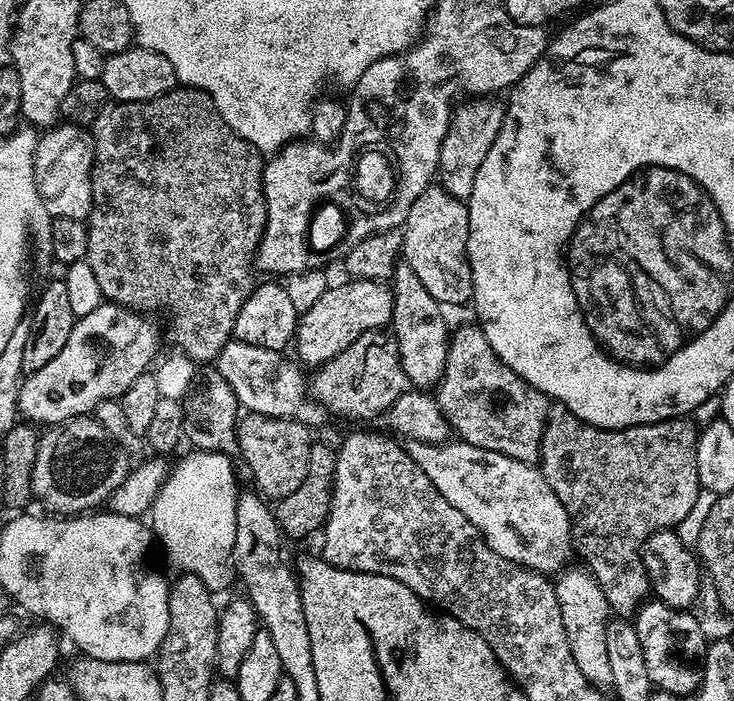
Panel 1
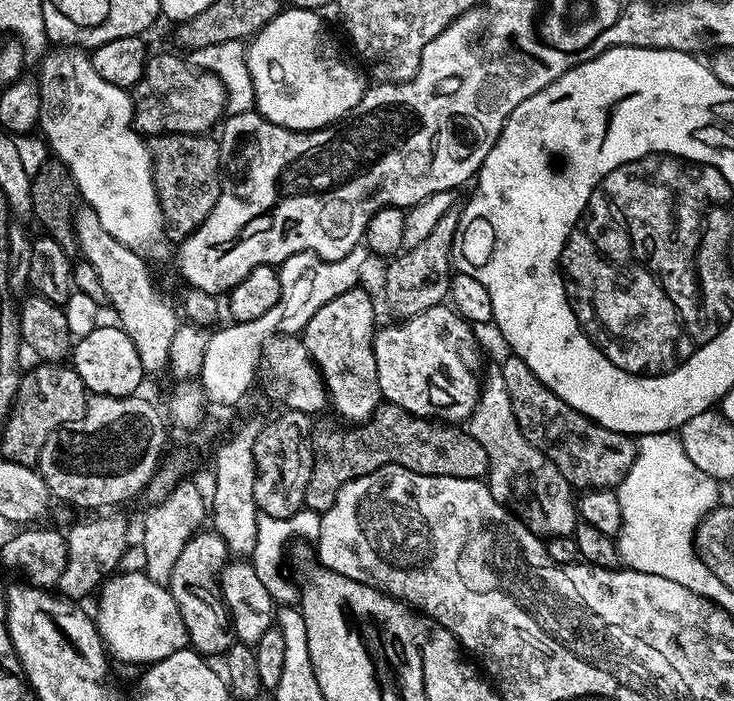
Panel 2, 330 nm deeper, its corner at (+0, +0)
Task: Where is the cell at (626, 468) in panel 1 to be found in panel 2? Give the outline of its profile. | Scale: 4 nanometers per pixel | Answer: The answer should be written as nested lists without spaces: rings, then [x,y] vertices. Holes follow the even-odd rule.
[[[508,354],[505,355],[504,364],[499,365],[502,378],[506,382],[506,394],[510,394],[510,406],[514,406],[514,418],[522,430],[526,439],[534,445],[566,478],[566,482],[571,484],[576,490],[591,490],[593,488],[615,489],[620,484],[630,470],[631,464],[636,458],[637,445],[633,437],[626,436],[622,432],[615,432],[609,428],[603,428],[601,424],[595,424],[592,419],[585,416],[584,413],[574,410],[558,394],[554,394],[545,384],[522,362],[522,358]]]

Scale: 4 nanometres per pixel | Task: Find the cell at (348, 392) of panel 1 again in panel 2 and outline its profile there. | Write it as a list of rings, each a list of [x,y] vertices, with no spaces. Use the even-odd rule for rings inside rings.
[[[453,206],[442,214],[434,226],[434,231],[413,248],[404,248],[399,254],[387,261],[388,269],[384,272],[384,300],[397,321],[409,320],[411,316],[430,310],[430,306],[445,303],[450,296],[450,271],[448,263],[454,260],[452,248],[456,242],[456,231],[460,221],[461,209]]]

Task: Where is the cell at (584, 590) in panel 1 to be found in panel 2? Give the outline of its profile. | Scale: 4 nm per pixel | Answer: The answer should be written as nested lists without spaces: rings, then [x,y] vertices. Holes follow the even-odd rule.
[[[493,366],[488,372],[488,377],[483,377],[480,397],[476,408],[466,421],[466,431],[478,442],[482,442],[482,450],[486,450],[488,459],[486,483],[499,504],[515,512],[537,537],[571,536],[575,533],[578,523],[578,504],[574,499],[574,489],[566,482],[566,478],[562,478],[558,466],[554,466],[554,462],[550,462],[550,458],[546,458],[546,454],[539,452],[522,434],[514,418],[514,406],[510,406],[510,394],[506,394],[506,382],[499,367]]]

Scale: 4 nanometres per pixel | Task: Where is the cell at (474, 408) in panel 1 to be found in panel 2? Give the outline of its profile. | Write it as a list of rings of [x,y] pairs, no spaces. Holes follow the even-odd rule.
[[[447,303],[430,306],[409,320],[392,322],[389,328],[381,327],[372,337],[381,397],[425,420],[453,426],[467,421],[476,408],[481,385],[471,364],[476,356],[472,332],[473,325]]]

